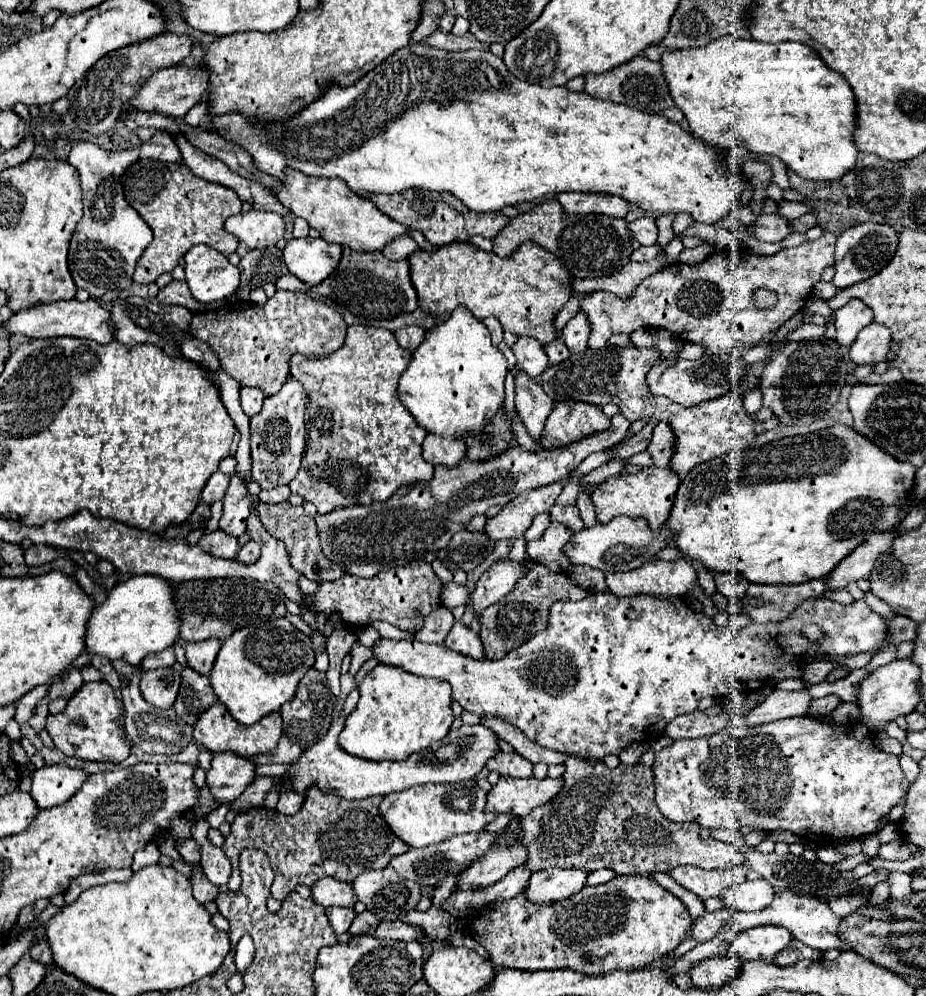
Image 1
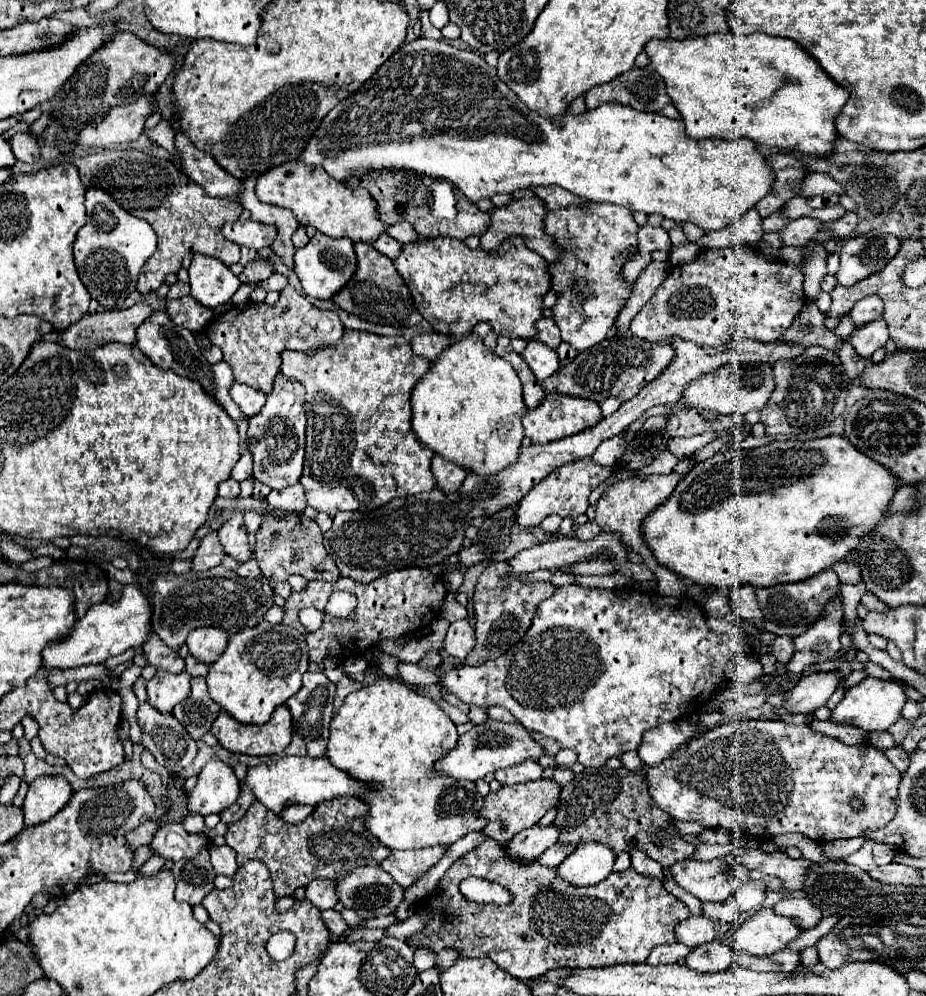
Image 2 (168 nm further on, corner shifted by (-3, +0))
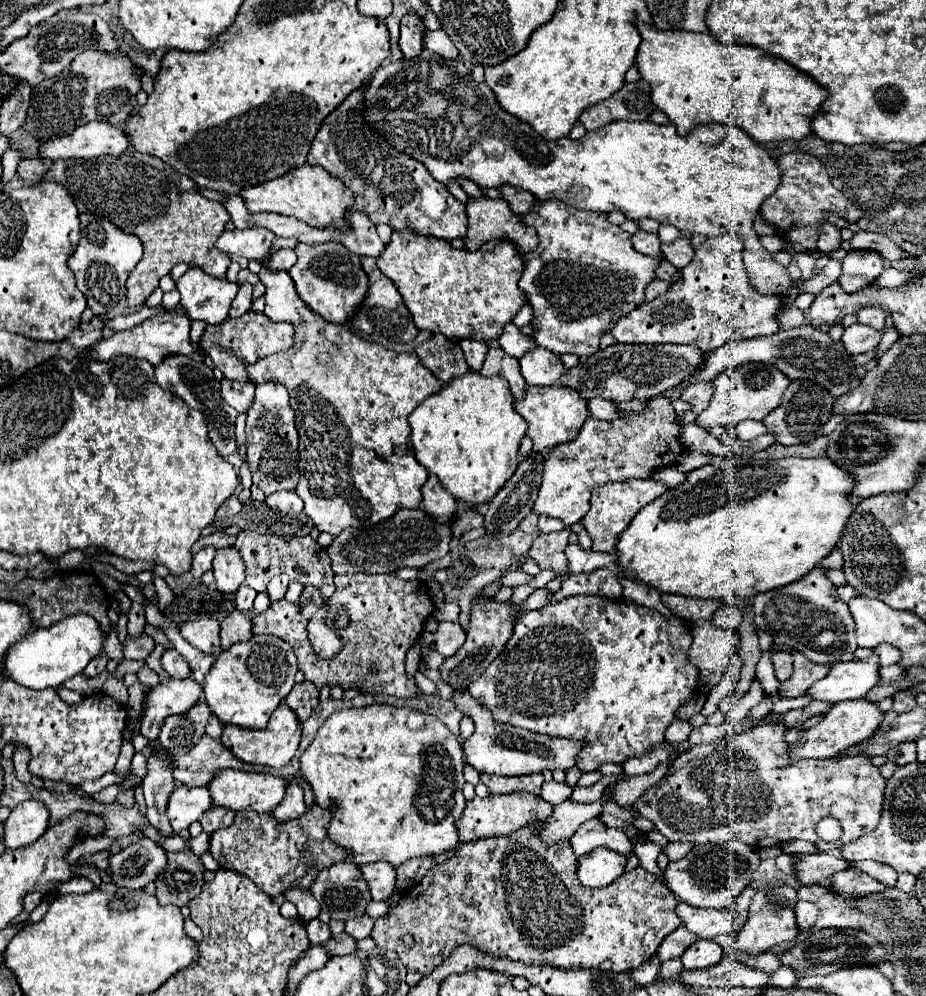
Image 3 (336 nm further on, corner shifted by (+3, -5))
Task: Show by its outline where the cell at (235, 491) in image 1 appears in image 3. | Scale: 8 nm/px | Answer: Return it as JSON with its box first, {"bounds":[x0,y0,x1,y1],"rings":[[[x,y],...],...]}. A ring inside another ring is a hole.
{"bounds":[214,548,244,596],"rings":[[[220,548],[214,558],[214,578],[216,578],[216,590],[222,596],[236,594],[238,588],[244,582],[244,568],[242,560],[238,560],[238,552],[234,548]]]}

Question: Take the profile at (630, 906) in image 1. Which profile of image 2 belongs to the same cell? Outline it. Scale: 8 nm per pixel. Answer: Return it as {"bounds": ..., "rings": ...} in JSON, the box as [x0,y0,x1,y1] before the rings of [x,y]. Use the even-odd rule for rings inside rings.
{"bounds":[408,839,690,979],"rings":[[[486,839],[480,847],[456,861],[446,871],[436,891],[426,901],[418,903],[416,909],[432,909],[432,921],[422,933],[408,941],[412,947],[430,947],[434,953],[442,951],[444,947],[454,947],[464,951],[464,957],[490,957],[498,967],[516,979],[540,977],[556,967],[608,967],[616,963],[644,963],[654,947],[676,943],[676,925],[690,917],[690,909],[678,897],[668,893],[660,879],[640,875],[632,867],[620,873],[610,873],[596,885],[572,887],[564,883],[554,869],[540,867],[534,861],[520,863],[520,867],[516,867],[516,863],[508,863],[508,859],[504,859],[504,849],[494,839]],[[470,875],[496,881],[498,885],[506,887],[512,895],[512,901],[508,905],[468,901],[460,893],[458,885]]]}

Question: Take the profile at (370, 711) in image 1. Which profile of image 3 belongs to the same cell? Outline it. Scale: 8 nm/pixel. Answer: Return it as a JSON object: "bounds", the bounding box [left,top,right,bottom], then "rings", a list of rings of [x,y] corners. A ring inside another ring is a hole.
{"bounds":[300,706,466,866],"rings":[[[368,706],[368,708],[344,708],[344,710],[338,710],[338,712],[334,712],[320,728],[318,728],[318,732],[316,732],[316,736],[314,736],[314,740],[312,740],[312,744],[306,748],[306,752],[300,756],[300,774],[302,774],[302,778],[310,784],[310,788],[312,788],[312,792],[314,792],[314,802],[320,806],[320,808],[330,808],[330,806],[334,806],[334,810],[332,810],[332,820],[330,820],[330,826],[328,826],[328,838],[332,840],[332,842],[336,842],[338,846],[342,846],[344,850],[348,850],[348,852],[352,852],[352,856],[350,858],[346,858],[348,862],[352,862],[352,864],[356,864],[356,866],[364,866],[364,864],[370,864],[370,862],[378,862],[378,860],[386,860],[386,862],[390,862],[392,866],[400,866],[404,860],[410,860],[410,858],[420,858],[420,856],[438,856],[438,854],[444,854],[444,852],[448,852],[448,850],[452,850],[456,844],[458,844],[458,834],[456,834],[456,820],[458,820],[458,816],[462,816],[462,810],[464,810],[464,806],[466,806],[466,800],[464,800],[464,796],[462,796],[462,786],[464,786],[464,778],[462,778],[462,766],[464,766],[464,752],[462,752],[462,744],[458,742],[458,738],[436,718],[436,716],[430,716],[430,714],[424,714],[424,712],[418,712],[418,710],[412,710],[412,708],[394,708],[394,706]]]}

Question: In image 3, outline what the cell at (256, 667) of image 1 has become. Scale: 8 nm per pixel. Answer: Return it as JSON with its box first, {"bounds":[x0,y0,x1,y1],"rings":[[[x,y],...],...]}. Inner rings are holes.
{"bounds":[204,636,298,728],"rings":[[[254,636],[248,642],[238,642],[230,650],[222,652],[216,662],[212,664],[210,672],[204,678],[204,696],[210,710],[218,716],[220,724],[240,726],[240,728],[266,728],[272,712],[280,706],[280,702],[288,696],[294,686],[294,674],[298,672],[296,656],[290,644],[278,640],[276,636]]]}

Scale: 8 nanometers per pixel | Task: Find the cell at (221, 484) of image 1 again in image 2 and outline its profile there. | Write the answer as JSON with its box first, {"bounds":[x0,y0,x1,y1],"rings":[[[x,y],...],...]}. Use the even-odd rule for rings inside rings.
{"bounds":[218,479,240,499],"rings":[[[226,479],[218,485],[218,495],[224,499],[238,497],[238,493],[240,493],[240,487],[238,487],[238,481],[234,481],[234,479]]]}

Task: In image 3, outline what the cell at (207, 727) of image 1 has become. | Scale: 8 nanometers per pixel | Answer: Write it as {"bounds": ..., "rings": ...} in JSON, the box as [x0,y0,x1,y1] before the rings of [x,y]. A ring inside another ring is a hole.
{"bounds":[220,704,302,768],"rings":[[[280,704],[274,710],[274,716],[270,718],[266,728],[262,728],[262,730],[244,730],[244,728],[234,728],[234,726],[224,726],[220,740],[226,744],[226,748],[230,748],[230,752],[234,752],[234,756],[238,756],[240,760],[244,760],[248,764],[262,764],[262,766],[282,768],[296,754],[300,738],[302,738],[302,724],[298,722],[298,716],[286,704]]]}

